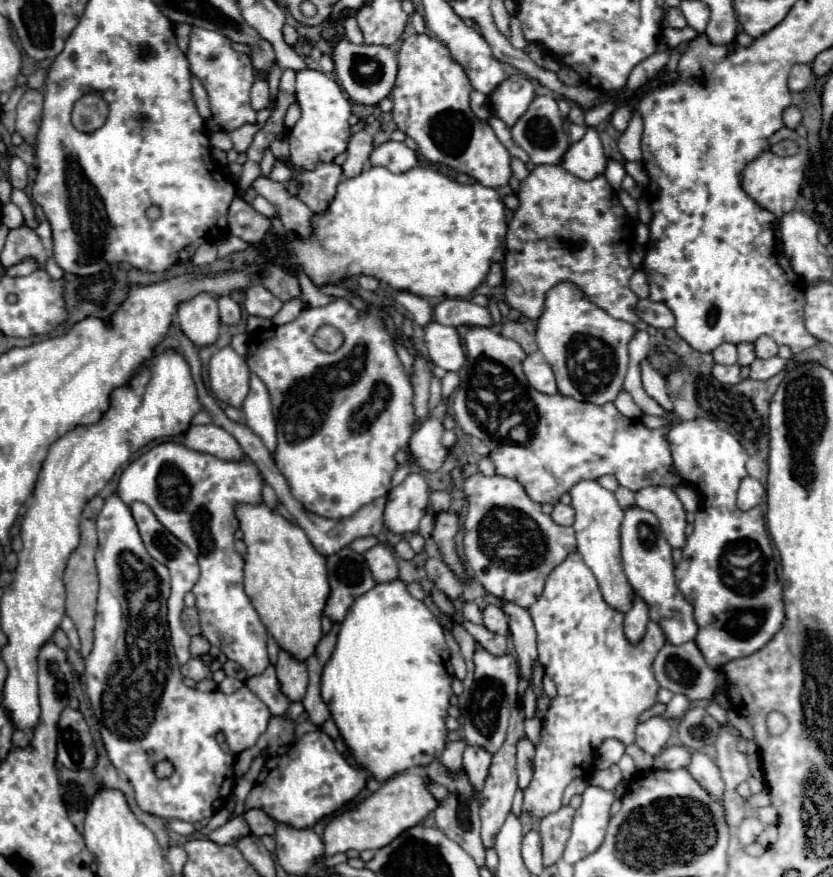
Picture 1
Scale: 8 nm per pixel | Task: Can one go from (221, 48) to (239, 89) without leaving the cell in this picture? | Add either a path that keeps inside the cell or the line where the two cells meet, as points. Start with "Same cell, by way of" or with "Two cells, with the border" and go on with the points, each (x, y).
Same cell, by way of (229, 66)

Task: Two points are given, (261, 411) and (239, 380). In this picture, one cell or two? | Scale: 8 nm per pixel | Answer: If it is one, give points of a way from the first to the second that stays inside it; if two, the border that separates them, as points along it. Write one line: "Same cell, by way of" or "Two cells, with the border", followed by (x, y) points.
Two cells, with the border (241, 410), (243, 402), (245, 401), (245, 398), (247, 397), (247, 394), (250, 390), (250, 373)

